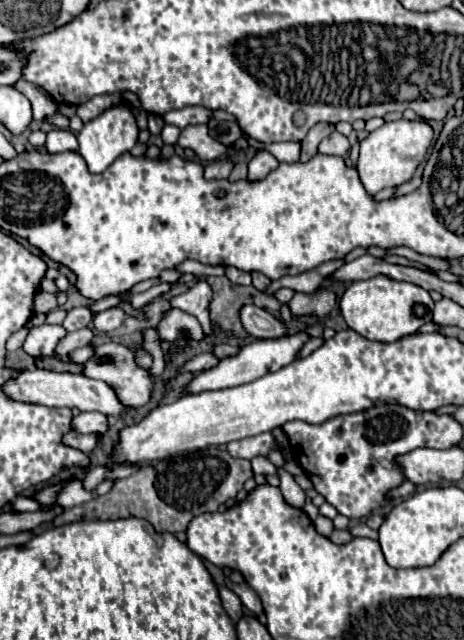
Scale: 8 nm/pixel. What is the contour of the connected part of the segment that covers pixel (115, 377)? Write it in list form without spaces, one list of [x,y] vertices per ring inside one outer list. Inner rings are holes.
[[[114,341],[98,345],[98,347],[94,347],[94,355],[82,367],[84,367],[82,375],[92,377],[92,379],[100,379],[106,385],[110,385],[114,389],[116,397],[120,397],[120,403],[124,407],[140,407],[140,405],[148,403],[152,381],[150,381],[146,369],[142,369],[136,363],[134,353],[126,345],[120,345],[120,343],[114,343]]]

